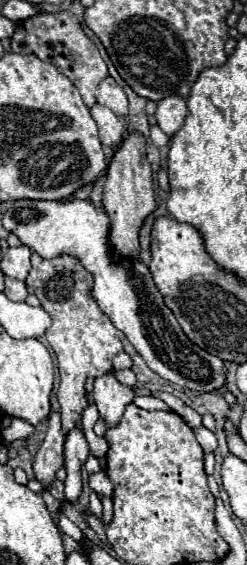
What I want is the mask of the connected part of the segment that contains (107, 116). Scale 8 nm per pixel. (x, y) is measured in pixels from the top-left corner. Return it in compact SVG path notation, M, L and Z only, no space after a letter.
M98 103L90 109L90 113L92 113L92 117L100 129L102 145L116 147L124 135L124 121L120 117L116 117L108 107L98 105Z

